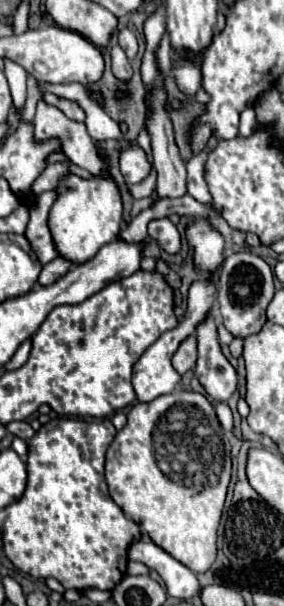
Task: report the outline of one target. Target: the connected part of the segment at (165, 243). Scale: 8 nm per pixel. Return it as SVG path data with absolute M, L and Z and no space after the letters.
M169 219L151 221L149 223L149 237L153 241L157 241L161 251L165 251L169 255L175 255L181 251L181 233L177 231L177 227Z

